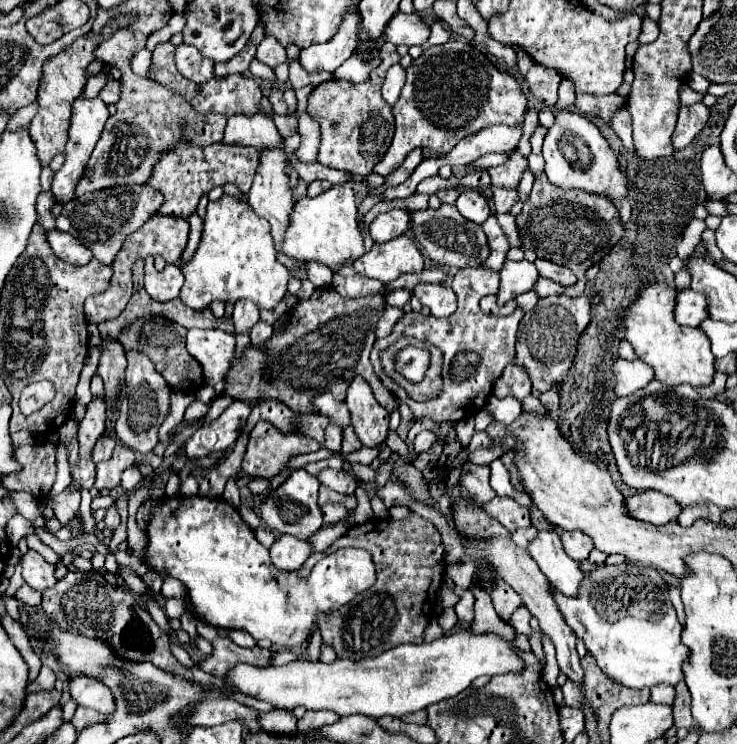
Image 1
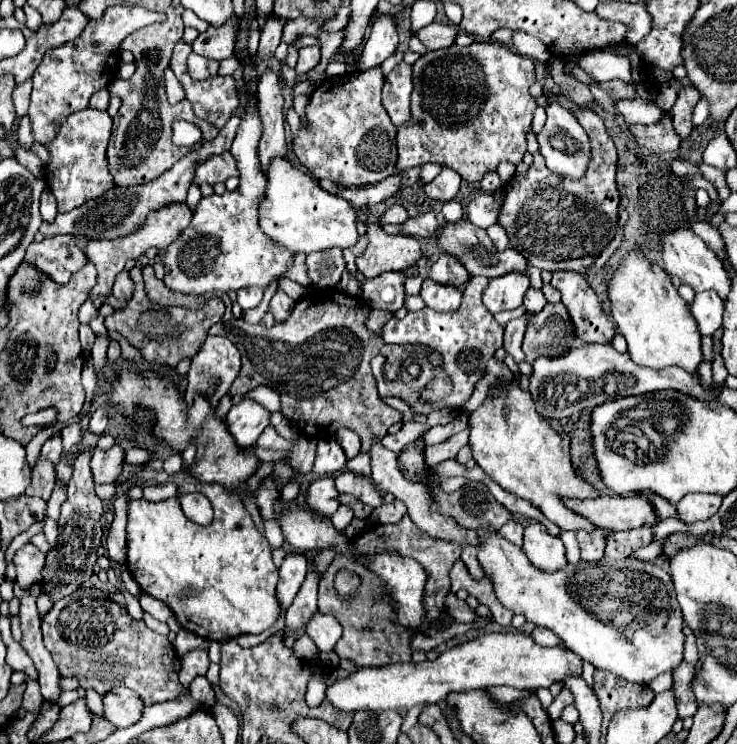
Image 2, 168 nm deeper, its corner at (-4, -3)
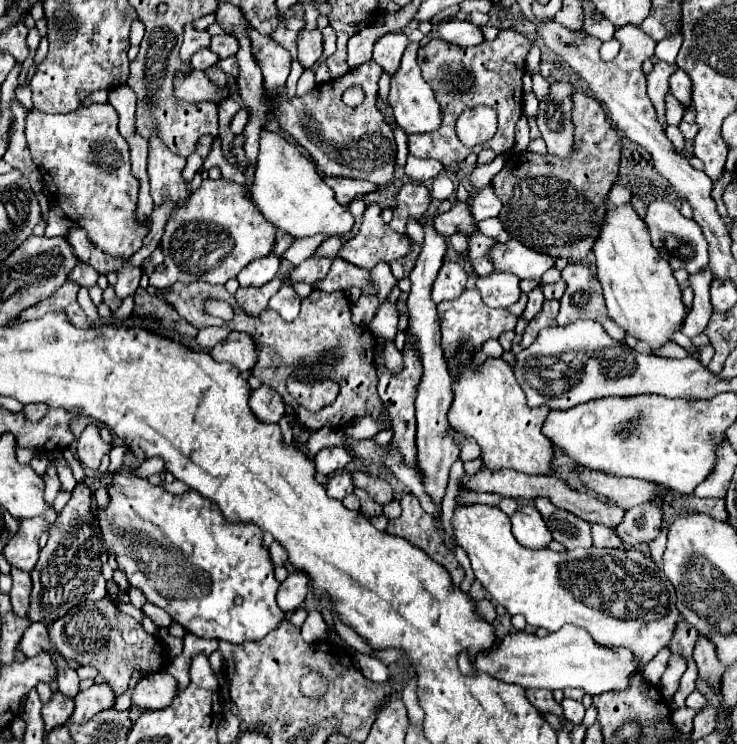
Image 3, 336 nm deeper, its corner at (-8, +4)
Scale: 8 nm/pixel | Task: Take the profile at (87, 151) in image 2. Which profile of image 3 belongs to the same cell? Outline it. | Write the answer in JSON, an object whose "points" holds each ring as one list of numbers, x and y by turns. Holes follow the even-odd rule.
{"points":[[92,104,80,106,76,112,70,114,44,114,38,110,30,110,26,116,26,140,32,154,34,164,38,166,46,188,54,196,56,204,64,210,66,218,78,224,88,232,88,240,96,244,102,252,112,258,124,260,122,266,116,270,116,294,118,298,132,296,140,284,142,270,130,264,130,256,140,250,148,228,136,220,136,204,138,204,138,188,140,182,130,170,130,150,126,140,118,132,118,114,110,104]]}

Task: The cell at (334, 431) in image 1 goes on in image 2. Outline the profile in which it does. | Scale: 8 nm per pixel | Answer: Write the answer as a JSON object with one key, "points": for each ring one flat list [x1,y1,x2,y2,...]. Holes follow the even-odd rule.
{"points":[[318,441,318,453,314,461,314,473,316,475,330,475,340,471,346,465,346,455,342,447,336,441]]}

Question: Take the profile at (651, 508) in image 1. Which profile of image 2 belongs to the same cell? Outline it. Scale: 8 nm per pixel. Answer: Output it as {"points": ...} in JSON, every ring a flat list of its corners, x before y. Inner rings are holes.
{"points":[[630,495,630,497,598,497,598,499,584,499,584,501,566,501,566,505,584,515,598,527,610,531,628,531,636,527,656,527,660,523,656,509,652,507,650,499,644,495]]}

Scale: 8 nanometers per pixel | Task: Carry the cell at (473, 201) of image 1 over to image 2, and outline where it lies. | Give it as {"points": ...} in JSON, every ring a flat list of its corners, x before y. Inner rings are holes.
{"points":[[478,193,466,207,466,219,470,223,474,223,476,227,490,227,492,223,496,223,498,219,498,205,494,201,492,195,486,195,486,193]]}

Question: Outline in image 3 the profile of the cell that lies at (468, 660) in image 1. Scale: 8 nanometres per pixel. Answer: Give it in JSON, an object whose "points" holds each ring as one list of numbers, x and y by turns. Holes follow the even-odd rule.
{"points":[[566,624,558,632,552,632,544,638,526,632,510,632,504,640,498,642,490,652,480,654,474,662,468,660,466,654,460,654,458,666,464,674,474,670,488,672,502,682,518,684,522,688,546,688,546,690,564,690,564,688,582,688,592,696,600,696,610,690,624,690,628,680,640,672,640,664,628,648,604,648,584,632,584,628,576,628]]}

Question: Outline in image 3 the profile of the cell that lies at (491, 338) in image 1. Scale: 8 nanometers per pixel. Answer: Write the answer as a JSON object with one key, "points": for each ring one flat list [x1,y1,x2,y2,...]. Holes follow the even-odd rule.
{"points":[[466,290,462,296,450,302,440,302,438,304,438,314,442,322,442,350,446,360,454,360,456,352,462,352,462,360,470,360,472,352,480,350,482,344,490,338,498,338,502,332,512,330,516,326,516,316,510,314,508,310,494,310,488,308,478,290]]}

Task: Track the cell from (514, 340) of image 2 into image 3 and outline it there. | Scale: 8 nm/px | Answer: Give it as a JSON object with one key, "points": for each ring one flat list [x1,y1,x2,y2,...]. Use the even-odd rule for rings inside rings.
{"points":[[536,286,532,292,528,292,528,306,524,310,524,318,532,320,532,316,536,316,536,312,540,312,544,302,544,294,542,294,542,286]]}

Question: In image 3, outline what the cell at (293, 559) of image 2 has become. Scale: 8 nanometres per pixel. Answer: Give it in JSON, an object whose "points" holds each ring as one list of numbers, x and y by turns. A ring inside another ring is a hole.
{"points":[[292,572,282,584,280,584,280,590,278,590,278,606,290,614,294,612,296,608,302,606,304,598,308,594,308,578,304,572]]}

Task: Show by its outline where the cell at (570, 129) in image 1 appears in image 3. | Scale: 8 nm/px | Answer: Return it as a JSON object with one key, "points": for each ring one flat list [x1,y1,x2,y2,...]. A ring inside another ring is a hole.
{"points":[[554,82,548,88,548,96,540,100,540,110,536,116,536,124,540,128,540,134,548,146,548,152,554,156,570,156,572,144,574,144,574,124,570,120,572,114,572,96,576,94,576,88,570,82]]}

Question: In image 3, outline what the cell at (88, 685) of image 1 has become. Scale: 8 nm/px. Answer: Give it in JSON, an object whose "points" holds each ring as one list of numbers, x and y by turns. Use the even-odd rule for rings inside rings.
{"points":[[168,672,146,676,134,690,134,704,138,710,160,710,172,704,178,692,178,682]]}

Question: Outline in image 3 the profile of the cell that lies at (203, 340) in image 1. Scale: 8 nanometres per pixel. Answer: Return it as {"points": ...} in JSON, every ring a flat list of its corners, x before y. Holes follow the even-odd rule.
{"points":[[232,332,226,340,218,342,210,354,216,362,230,362,240,372,252,370,256,364,256,344,252,336,244,332]]}

